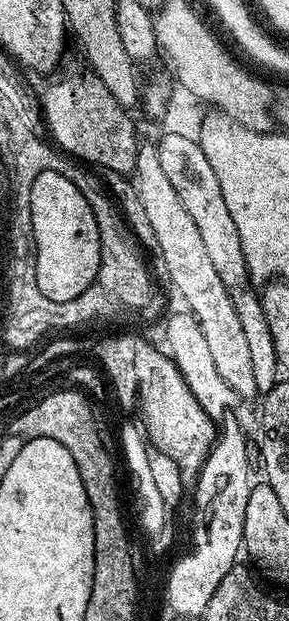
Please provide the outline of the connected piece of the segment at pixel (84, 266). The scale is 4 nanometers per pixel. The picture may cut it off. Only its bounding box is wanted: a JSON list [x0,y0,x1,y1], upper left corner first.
[30,170,100,301]

